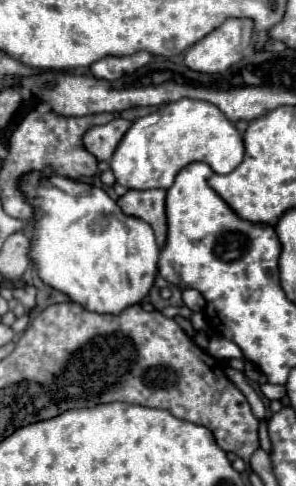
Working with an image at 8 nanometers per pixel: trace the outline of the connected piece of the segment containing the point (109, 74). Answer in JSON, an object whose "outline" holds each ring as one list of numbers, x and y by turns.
{"outline":[[138,51,128,57,104,57,90,65,90,71,98,79,116,81,118,77,124,77,126,73,134,73,134,69,140,69,142,65,150,63,152,55,148,51]]}

